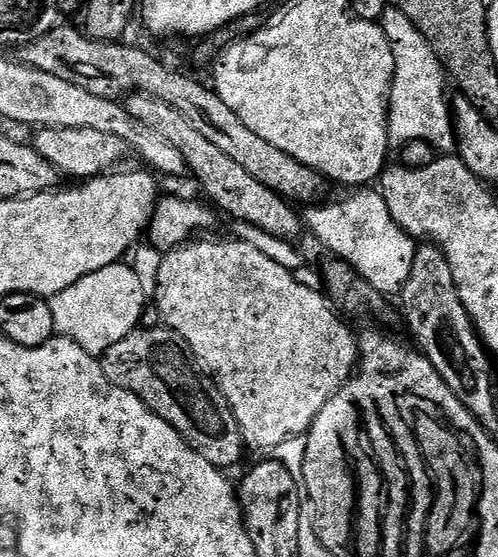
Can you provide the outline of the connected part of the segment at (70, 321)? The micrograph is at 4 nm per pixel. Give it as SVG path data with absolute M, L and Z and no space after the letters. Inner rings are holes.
M117 263L94 271L78 283L66 287L66 291L51 298L54 327L57 334L70 338L82 351L93 355L102 355L114 343L126 339L141 324L140 316L144 313L144 285L140 277L128 266Z

